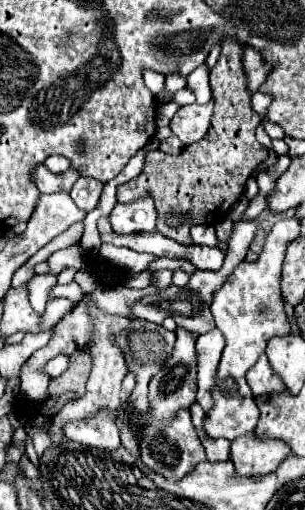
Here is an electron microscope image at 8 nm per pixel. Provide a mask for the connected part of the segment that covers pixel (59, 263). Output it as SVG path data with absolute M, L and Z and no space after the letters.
M69 246L69 248L57 250L51 254L47 264L49 264L49 274L53 274L53 276L59 276L67 268L81 270L81 268L85 268L83 250L81 250L81 246Z

